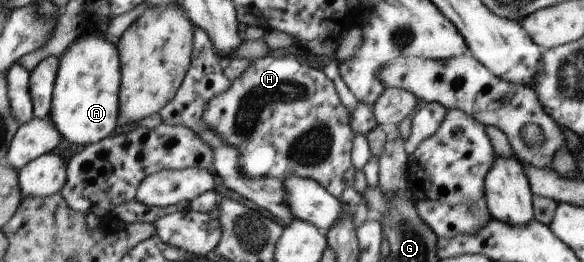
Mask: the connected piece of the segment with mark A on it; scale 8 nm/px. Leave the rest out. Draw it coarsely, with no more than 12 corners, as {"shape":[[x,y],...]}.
{"shape":[[77,37],[62,53],[51,121],[88,146],[121,124],[118,45]]}

